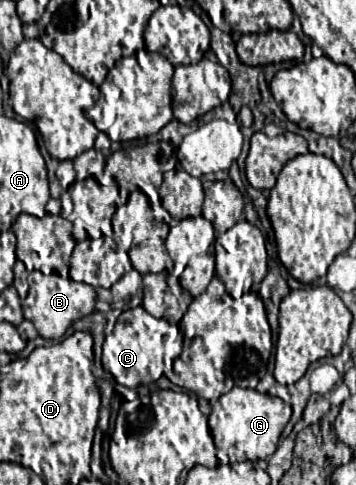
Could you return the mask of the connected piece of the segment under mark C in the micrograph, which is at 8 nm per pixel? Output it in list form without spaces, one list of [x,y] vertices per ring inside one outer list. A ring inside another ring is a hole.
[[[143,307],[123,311],[113,333],[107,335],[103,343],[103,369],[129,389],[157,381],[163,375],[163,333],[167,333],[167,329],[169,323],[165,319],[155,319]]]

